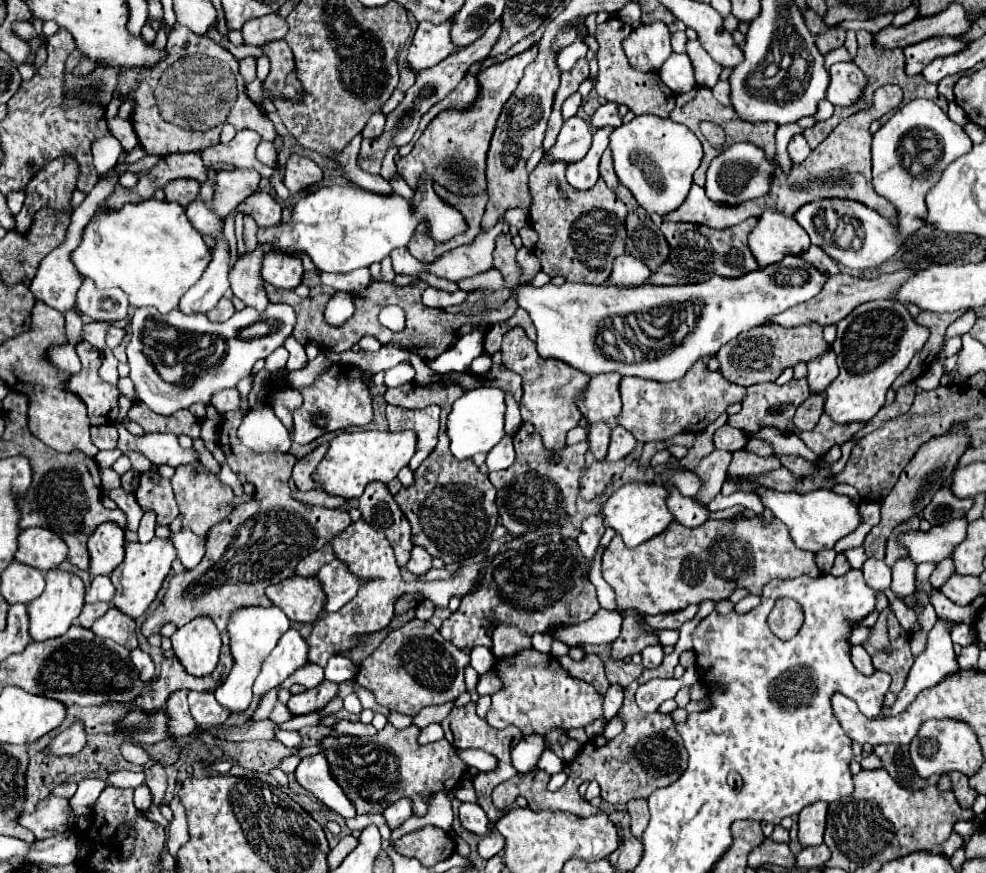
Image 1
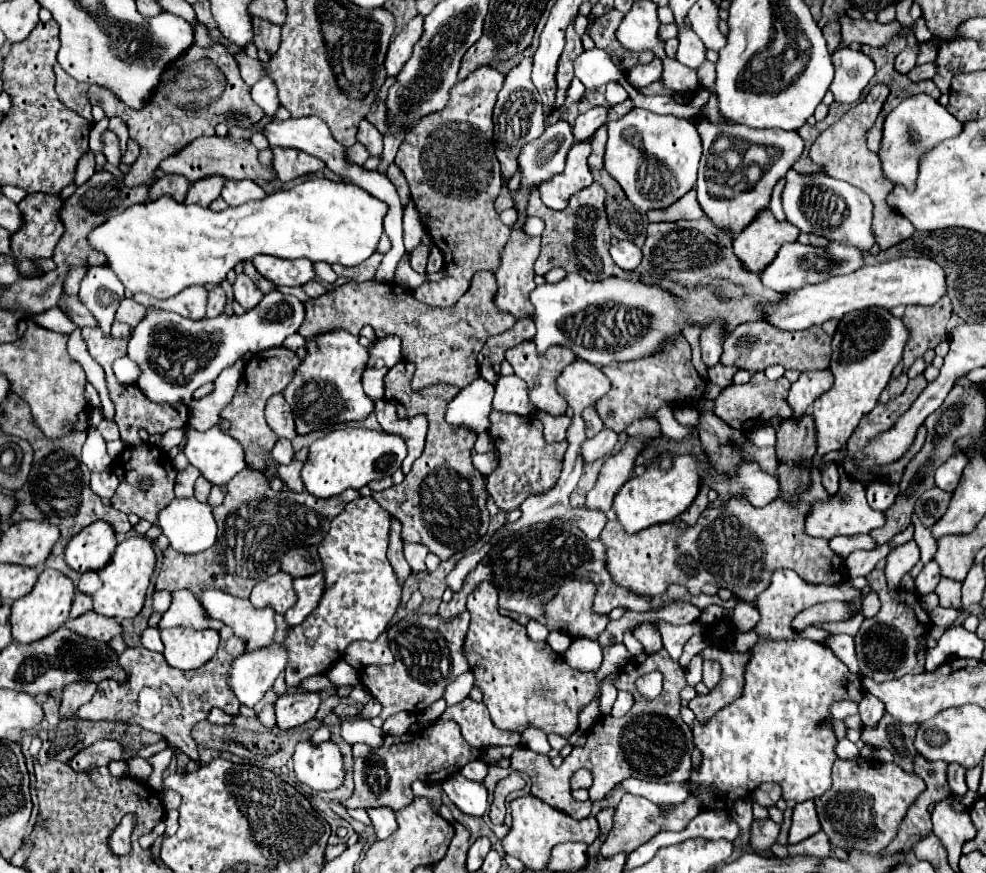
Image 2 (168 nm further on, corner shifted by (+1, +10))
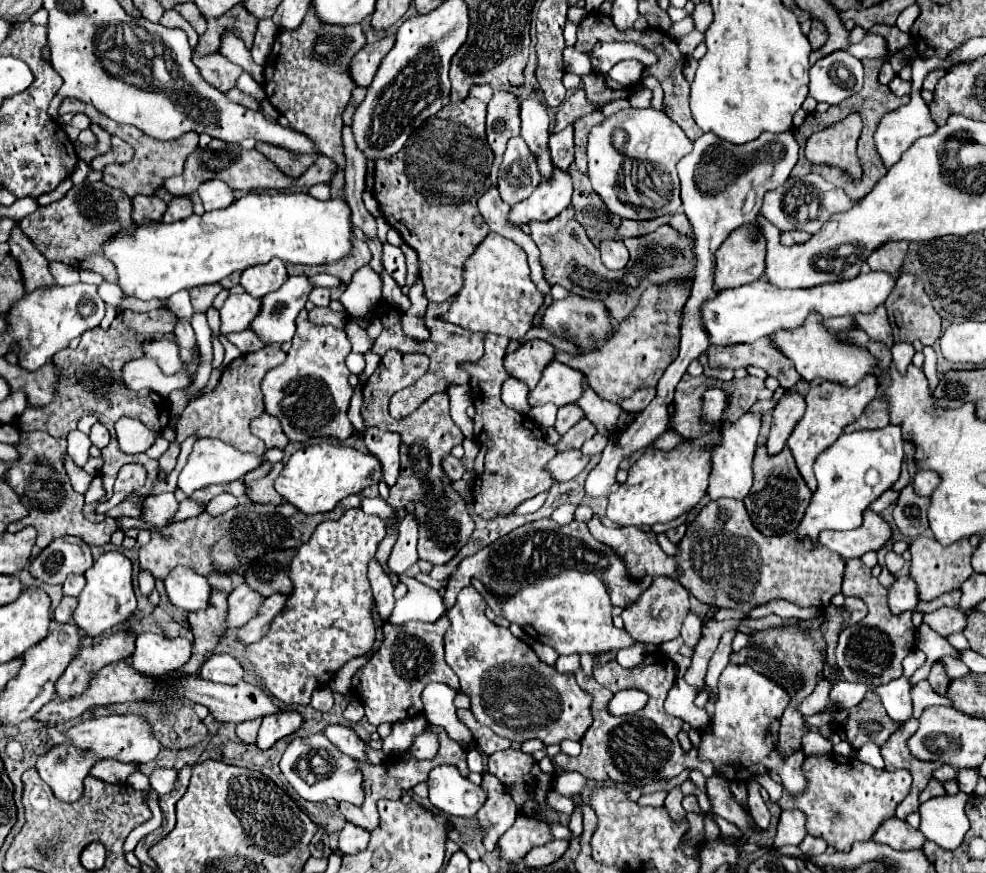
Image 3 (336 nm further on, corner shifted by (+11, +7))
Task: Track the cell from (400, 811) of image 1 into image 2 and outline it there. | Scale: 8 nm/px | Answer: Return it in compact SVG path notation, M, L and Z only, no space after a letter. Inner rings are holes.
M370 808L366 812L368 812L368 818L374 826L376 840L388 838L394 832L394 828L398 828L396 818L394 818L394 810L390 812L390 808Z

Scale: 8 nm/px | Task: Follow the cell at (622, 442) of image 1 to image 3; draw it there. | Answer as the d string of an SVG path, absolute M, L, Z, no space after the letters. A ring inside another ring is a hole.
M566 449L548 463L548 471L556 481L570 481L588 465L588 461L590 455L584 455L580 449Z

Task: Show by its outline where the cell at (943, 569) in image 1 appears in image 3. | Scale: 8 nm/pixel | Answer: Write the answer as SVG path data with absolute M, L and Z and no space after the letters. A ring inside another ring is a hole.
M908 575L896 579L896 583L888 589L888 605L892 605L892 613L912 611L920 603L916 581Z

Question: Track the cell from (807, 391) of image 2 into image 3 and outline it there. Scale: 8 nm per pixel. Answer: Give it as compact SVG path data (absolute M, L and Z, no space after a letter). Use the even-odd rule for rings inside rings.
M786 391L780 397L780 401L776 403L774 413L772 413L772 429L770 429L770 437L768 437L768 443L766 443L770 455L776 455L786 445L794 425L804 415L804 409L806 409L804 395Z

